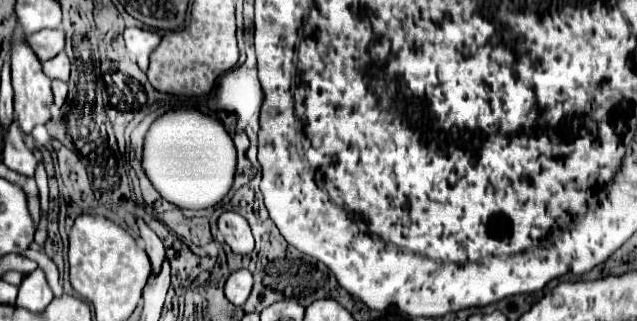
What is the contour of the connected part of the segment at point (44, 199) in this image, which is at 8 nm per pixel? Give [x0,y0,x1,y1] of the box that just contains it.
[35,160,49,212]

